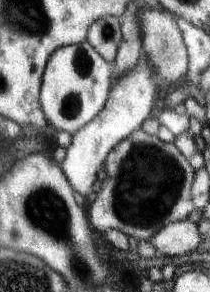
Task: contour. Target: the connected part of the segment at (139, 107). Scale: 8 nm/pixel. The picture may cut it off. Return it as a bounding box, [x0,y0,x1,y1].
[59,57,158,199]

